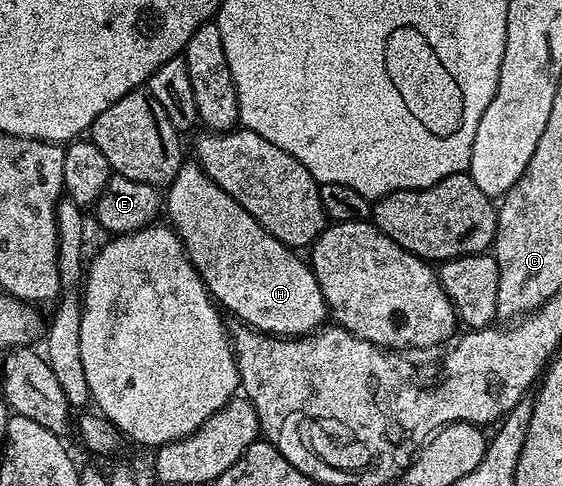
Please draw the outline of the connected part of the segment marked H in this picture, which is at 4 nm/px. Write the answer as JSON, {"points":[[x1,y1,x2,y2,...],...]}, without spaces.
{"points":[[185,161,178,169,174,181,168,184,166,219,182,241,188,260,207,285,208,294,229,316,237,315,240,318,237,320,243,326,253,327,255,331,261,331,264,335,277,337,307,337,325,326,330,312,311,266,305,260,303,263,293,248,278,241,263,225,254,221,254,217,250,217,250,213,246,213,246,209,242,209,242,205,238,205,238,201,234,201,230,193,222,190,200,168,199,163]]}

